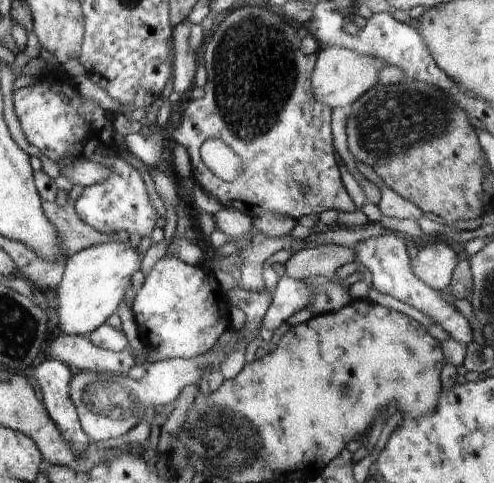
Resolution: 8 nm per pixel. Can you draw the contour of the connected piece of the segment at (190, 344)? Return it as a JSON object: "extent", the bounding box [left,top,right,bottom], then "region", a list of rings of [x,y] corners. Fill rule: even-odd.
{"extent":[131,254,231,359],"region":[[[166,254],[148,272],[144,284],[134,296],[131,310],[138,327],[138,338],[145,347],[158,352],[164,359],[190,359],[211,351],[230,329],[227,312],[231,306],[228,292],[218,284],[213,272],[199,264],[190,266],[171,254]]]}

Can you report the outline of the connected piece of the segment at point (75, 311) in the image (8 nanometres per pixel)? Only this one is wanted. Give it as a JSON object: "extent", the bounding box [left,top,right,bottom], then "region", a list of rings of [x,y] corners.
{"extent":[55,242,143,336],"region":[[[122,242],[97,245],[65,258],[62,279],[55,288],[58,300],[59,333],[89,336],[95,329],[107,324],[125,296],[134,272],[141,269],[143,256]]]}

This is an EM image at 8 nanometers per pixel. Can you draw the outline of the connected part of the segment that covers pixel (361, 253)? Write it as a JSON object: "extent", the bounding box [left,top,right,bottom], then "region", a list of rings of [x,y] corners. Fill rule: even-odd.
{"extent":[355,234,474,346],"region":[[[393,234],[360,241],[355,246],[355,261],[360,262],[370,271],[372,287],[378,292],[388,294],[422,312],[430,320],[434,320],[434,323],[449,335],[449,339],[466,346],[474,342],[473,329],[470,327],[469,321],[462,316],[454,305],[448,303],[442,293],[429,288],[413,274],[410,269],[411,259],[408,256],[405,242],[406,240]]]}

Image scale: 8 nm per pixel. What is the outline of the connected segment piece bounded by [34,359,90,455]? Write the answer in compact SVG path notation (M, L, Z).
M47 359L34 370L34 382L39 386L39 390L42 390L42 399L49 408L50 418L73 449L81 455L90 440L83 434L69 394L74 373L65 363Z

